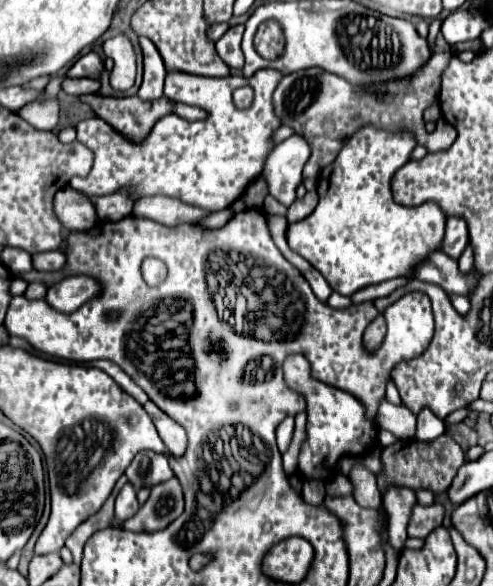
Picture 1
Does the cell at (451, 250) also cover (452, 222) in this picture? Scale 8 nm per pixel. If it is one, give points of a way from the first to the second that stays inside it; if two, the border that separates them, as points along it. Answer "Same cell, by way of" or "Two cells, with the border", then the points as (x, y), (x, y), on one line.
Same cell, by way of (449, 250)

